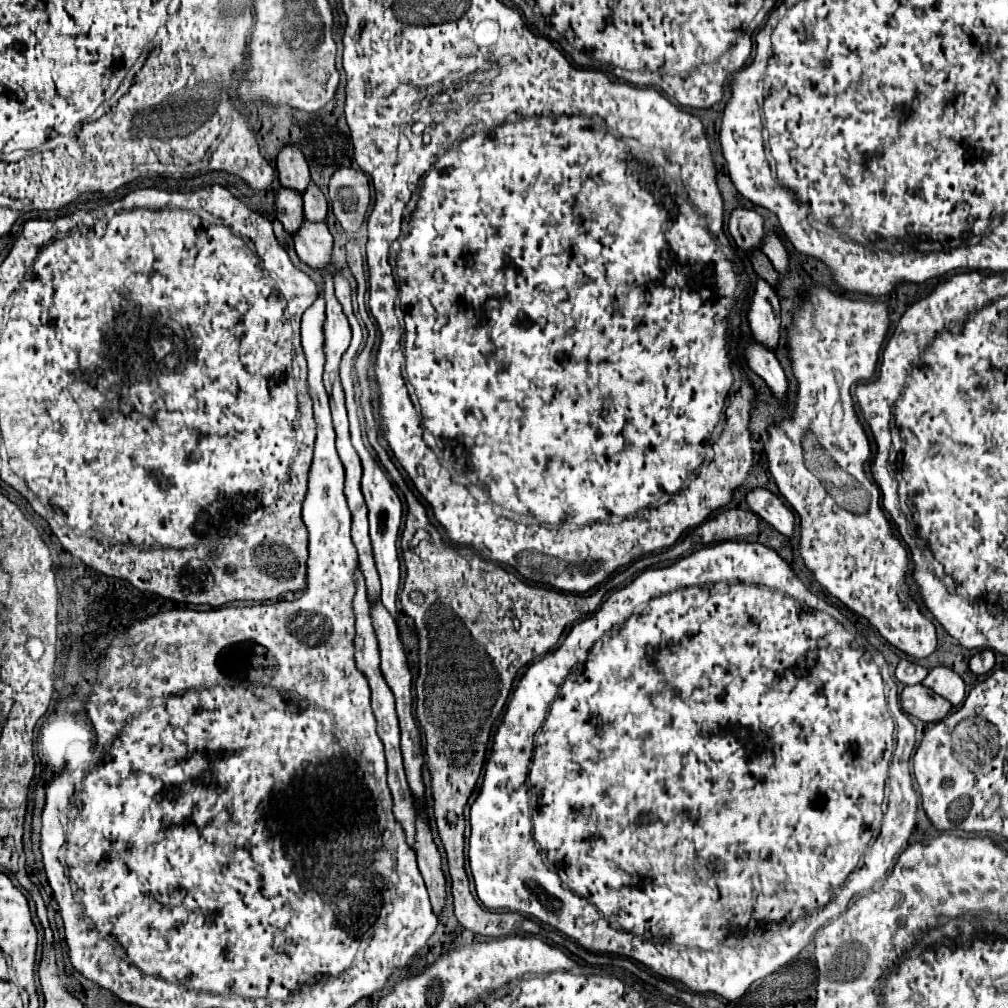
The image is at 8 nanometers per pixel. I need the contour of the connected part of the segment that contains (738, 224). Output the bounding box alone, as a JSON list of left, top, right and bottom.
[728,209,764,251]

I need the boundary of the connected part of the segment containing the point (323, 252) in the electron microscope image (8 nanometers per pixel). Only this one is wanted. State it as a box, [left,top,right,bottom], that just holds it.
[294,219,332,269]

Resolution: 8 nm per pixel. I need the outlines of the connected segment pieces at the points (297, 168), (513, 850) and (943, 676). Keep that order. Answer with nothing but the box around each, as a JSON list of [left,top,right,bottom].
[[276,143,310,193],[468,541,921,1001],[924,667,966,705]]

